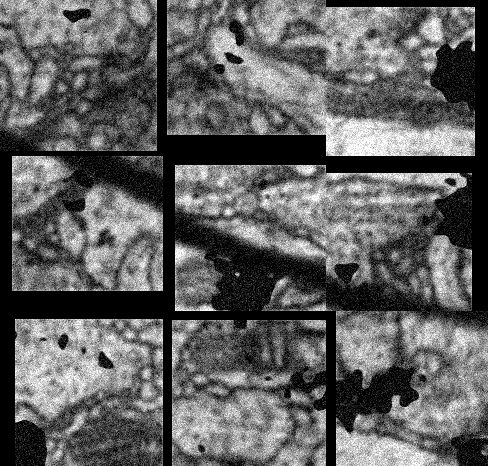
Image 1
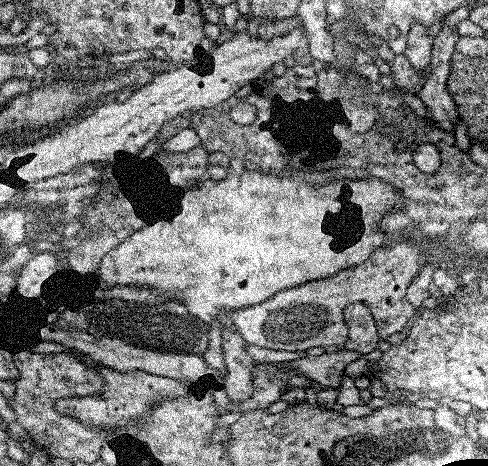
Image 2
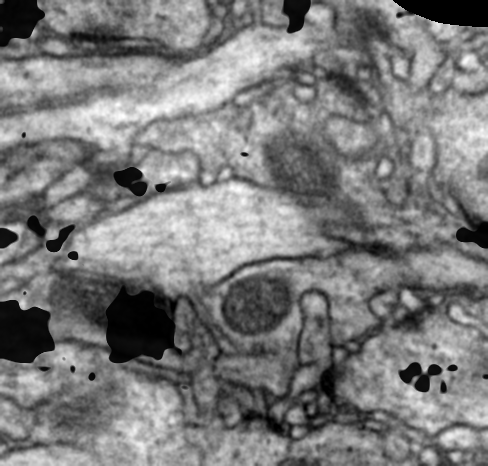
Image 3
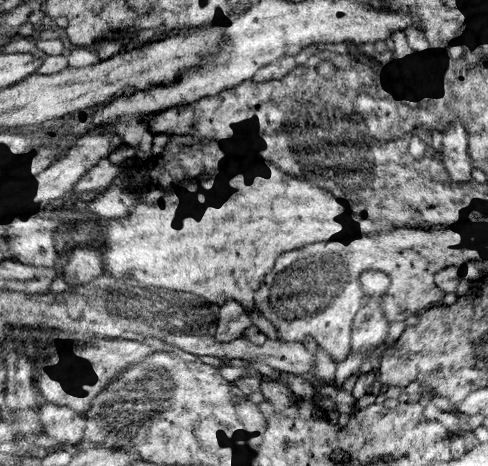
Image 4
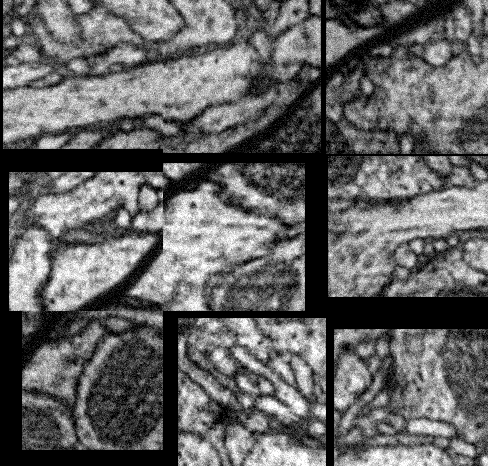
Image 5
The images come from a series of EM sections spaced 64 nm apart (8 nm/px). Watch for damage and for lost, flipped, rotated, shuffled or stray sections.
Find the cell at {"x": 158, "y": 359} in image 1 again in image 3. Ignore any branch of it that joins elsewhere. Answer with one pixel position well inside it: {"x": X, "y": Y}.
{"x": 297, "y": 416}

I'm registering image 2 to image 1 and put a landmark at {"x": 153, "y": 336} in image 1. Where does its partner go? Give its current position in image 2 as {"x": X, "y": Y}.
{"x": 351, "y": 356}

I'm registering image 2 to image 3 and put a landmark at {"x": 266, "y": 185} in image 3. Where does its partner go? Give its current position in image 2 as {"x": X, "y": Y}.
{"x": 279, "y": 179}

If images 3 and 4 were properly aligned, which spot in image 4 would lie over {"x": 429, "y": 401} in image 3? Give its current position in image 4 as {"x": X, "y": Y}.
{"x": 465, "y": 367}

